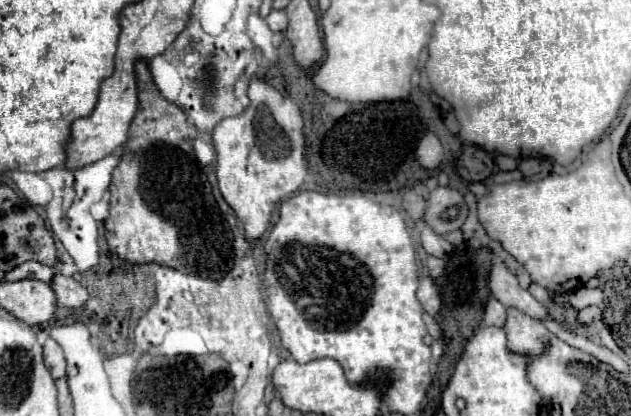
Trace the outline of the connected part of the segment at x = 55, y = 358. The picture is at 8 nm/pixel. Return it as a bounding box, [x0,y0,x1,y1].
[44,338,66,378]

